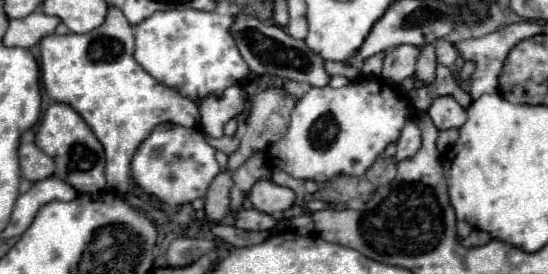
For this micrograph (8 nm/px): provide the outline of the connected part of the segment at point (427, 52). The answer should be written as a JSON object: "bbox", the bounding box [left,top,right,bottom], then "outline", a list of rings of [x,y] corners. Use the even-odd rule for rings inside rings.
{"bbox":[415,43,437,85],"outline":[[[427,43],[427,45],[421,45],[419,49],[421,49],[421,53],[417,57],[415,77],[421,79],[425,85],[429,85],[433,81],[433,77],[435,77],[435,65],[437,65],[437,61],[435,61],[435,47],[431,43]]]}

